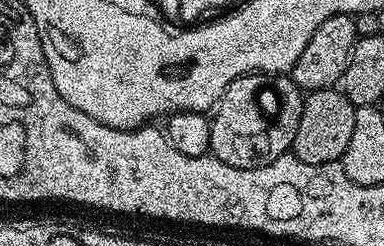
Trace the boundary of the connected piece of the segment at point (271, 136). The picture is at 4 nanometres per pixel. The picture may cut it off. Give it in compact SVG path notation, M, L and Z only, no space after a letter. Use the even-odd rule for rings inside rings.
M259 74L261 84L257 90L253 90L253 102L249 108L245 106L245 112L233 118L245 118L235 126L229 128L219 128L219 115L212 115L209 127L211 128L211 140L209 148L212 157L223 160L223 164L232 164L235 168L250 170L256 166L266 166L268 162L274 162L279 156L290 153L295 132L299 132L299 120L281 120L283 118L283 98L277 96L277 80L269 80L269 74ZM275 98L275 104L271 104L271 99ZM259 104L263 112L259 112Z

